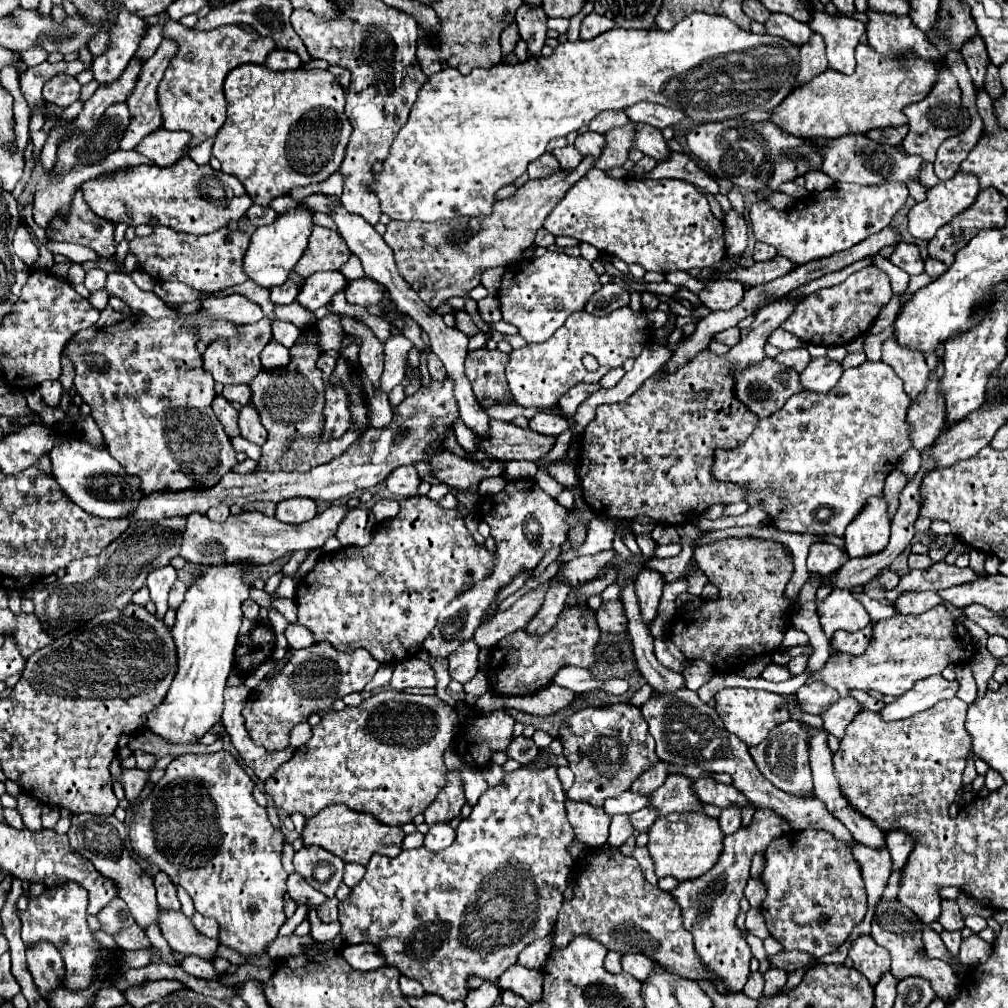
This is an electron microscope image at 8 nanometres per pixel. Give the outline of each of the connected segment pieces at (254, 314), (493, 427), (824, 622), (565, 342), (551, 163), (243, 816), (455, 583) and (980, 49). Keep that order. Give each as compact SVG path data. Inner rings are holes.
M231 294L225 298L209 298L203 302L203 308L213 318L225 318L235 324L251 324L263 318L261 306L247 300L241 294Z
M489 420L489 434L477 438L479 450L493 456L495 460L539 460L551 448L555 440L551 436L541 436L533 430L523 430L513 422Z
M831 590L831 594L817 602L817 614L827 638L833 638L835 630L855 632L871 622L867 610L859 600L855 600L849 590Z
M617 308L607 316L593 316L587 310L569 316L569 322L549 338L549 342L527 344L525 348L513 350L507 362L507 384L515 402L523 408L553 408L559 398L579 382L599 382L611 368L623 366L627 358L637 358L645 344L651 340L651 324L645 318L645 312L631 312L629 308ZM583 354L593 354L599 362L595 372L585 370L581 358Z
M543 154L541 158L537 158L537 160L533 160L531 164L529 164L529 168L527 168L527 174L529 174L529 178L547 178L549 174L555 174L559 170L559 162L557 162L557 158L553 156L553 154Z
M227 750L213 754L181 754L165 768L165 776L153 786L151 794L133 808L129 824L131 848L141 858L157 864L175 884L183 886L199 914L219 922L221 944L249 958L265 954L269 942L277 938L285 922L283 894L287 890L287 872L281 866L283 834L271 826L265 808L255 802L253 788L255 782L251 776Z
M413 496L399 500L399 514L395 520L379 524L373 540L365 548L347 546L331 554L321 554L313 570L297 582L299 624L307 626L315 640L327 640L341 652L365 648L381 664L397 664L413 658L421 650L421 642L433 630L439 612L449 600L459 596L475 582L487 578L493 570L493 554L475 544L467 530L463 516L457 510L443 510L427 496Z
M973 36L965 48L961 48L961 54L965 58L965 64L971 72L971 78L973 78L973 84L979 88L983 86L985 82L985 68L989 64L989 56L987 56L987 50L985 50L985 42L981 40L981 36Z

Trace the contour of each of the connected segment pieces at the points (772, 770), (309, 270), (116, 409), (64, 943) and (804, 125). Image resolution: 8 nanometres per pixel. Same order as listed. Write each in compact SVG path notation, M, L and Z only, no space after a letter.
M789 720L781 726L775 726L769 732L769 738L765 738L765 742L753 746L749 752L759 768L759 772L779 790L787 792L787 794L795 794L795 796L811 796L813 794L813 780L811 780L811 770L809 770L809 744L807 744L807 736L811 734L811 728Z
M313 224L311 236L309 236L309 246L305 254L301 256L301 262L293 268L297 274L303 278L319 272L319 270L339 270L347 260L351 252L345 246L343 238L339 232L331 228L321 228Z
M129 316L109 328L101 328L95 340L87 344L69 342L65 348L65 354L75 366L77 394L85 404L89 404L91 416L97 422L105 444L109 444L109 454L129 474L141 478L143 494L181 490L181 468L219 468L231 472L233 466L239 464L229 436L225 436L221 422L211 410L211 402L217 396L213 388L215 380L203 368L203 358L195 346L197 336L193 330L183 332L179 326L179 320Z
M67 882L65 886L55 886L55 888L47 888L41 896L31 898L29 900L29 908L25 912L21 912L21 938L25 942L25 946L37 942L37 940L49 940L53 942L65 960L65 968L67 968L67 976L63 980L65 988L69 990L79 990L79 988L87 988L93 980L93 966L97 960L101 960L103 948L93 940L91 930L87 928L87 894L81 886L77 886L75 882Z
M862 43L855 49L855 59L855 74L845 76L841 72L825 70L817 78L797 86L789 98L771 112L769 120L781 126L787 134L801 136L805 140L867 134L873 128L907 124L903 108L929 94L935 82L935 66L921 62L919 58L885 58L869 44Z

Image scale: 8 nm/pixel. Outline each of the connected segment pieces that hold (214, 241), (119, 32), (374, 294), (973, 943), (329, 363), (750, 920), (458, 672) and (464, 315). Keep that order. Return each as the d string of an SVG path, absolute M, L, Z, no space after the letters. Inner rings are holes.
M155 226L153 234L147 238L133 238L129 242L129 252L137 258L139 268L147 272L155 282L177 280L201 292L217 292L247 280L241 258L249 246L249 234L241 230L231 230L223 226L207 236L193 236L169 230L169 226Z
M127 9L118 14L111 32L109 32L109 48L93 60L93 74L99 84L113 82L121 76L129 60L139 48L139 42L143 38L143 28L147 26L143 18L135 14L127 14Z
M359 278L351 280L345 290L349 304L361 304L361 306L383 306L383 298L387 296L387 288L373 282L371 278Z
M977 934L962 940L959 951L959 958L965 966L976 966L987 961L993 946L985 940L981 940Z
M329 350L329 352L323 352L323 354L321 354L321 358L317 360L317 366L321 366L321 370L323 370L323 378L325 378L325 382L329 380L329 376L331 376L331 372L333 372L335 358L337 358L337 356L339 356L337 352Z
M751 908L746 913L745 927L756 937L768 937L770 935L760 909Z
M469 638L467 642L461 642L461 646L449 656L449 672L453 680L459 680L461 684L469 682L477 674L477 652L479 646Z
M457 311L455 314L456 318L456 327L461 330L469 338L475 336L479 329L472 321L471 316L465 311Z

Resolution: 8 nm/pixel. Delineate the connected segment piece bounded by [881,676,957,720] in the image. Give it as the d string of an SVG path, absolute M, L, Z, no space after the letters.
M929 676L921 682L915 682L911 690L907 690L901 698L897 698L893 704L887 704L885 710L881 710L883 720L903 720L917 712L929 710L941 700L953 698L957 692L957 680L949 682L943 676Z

